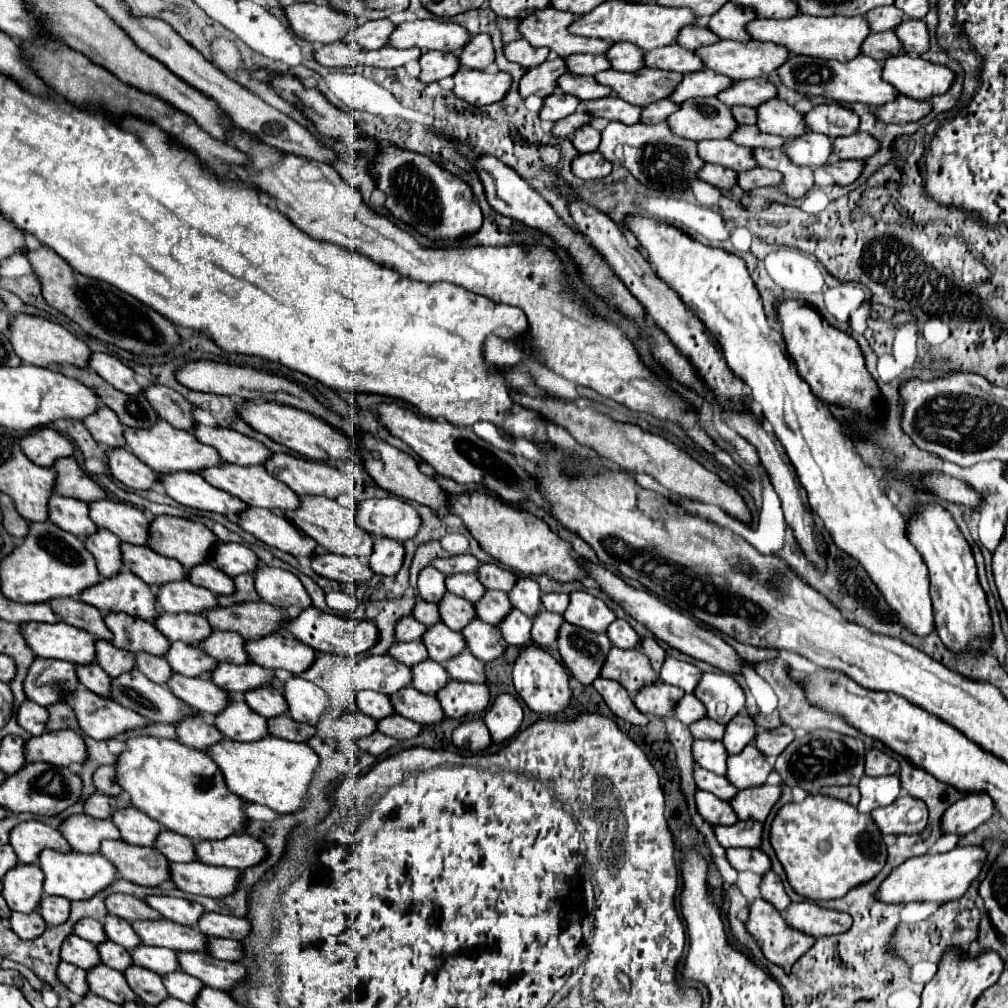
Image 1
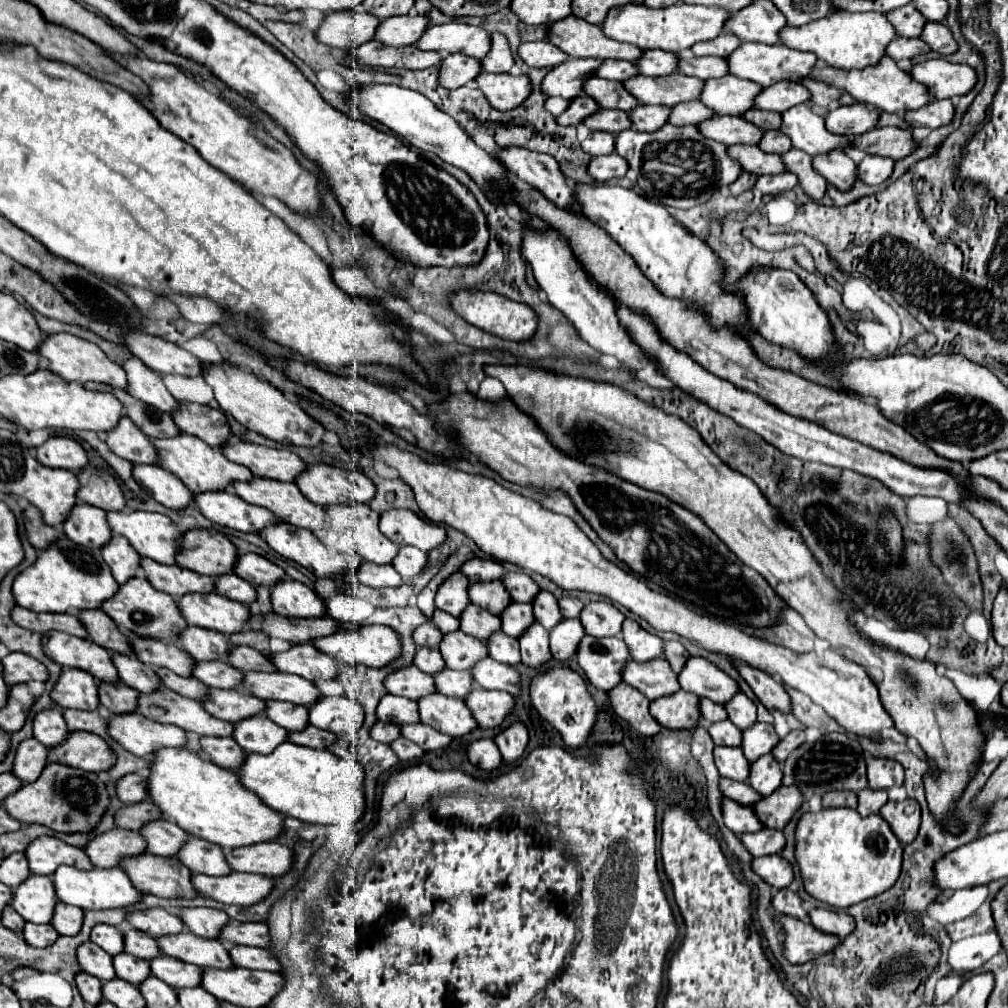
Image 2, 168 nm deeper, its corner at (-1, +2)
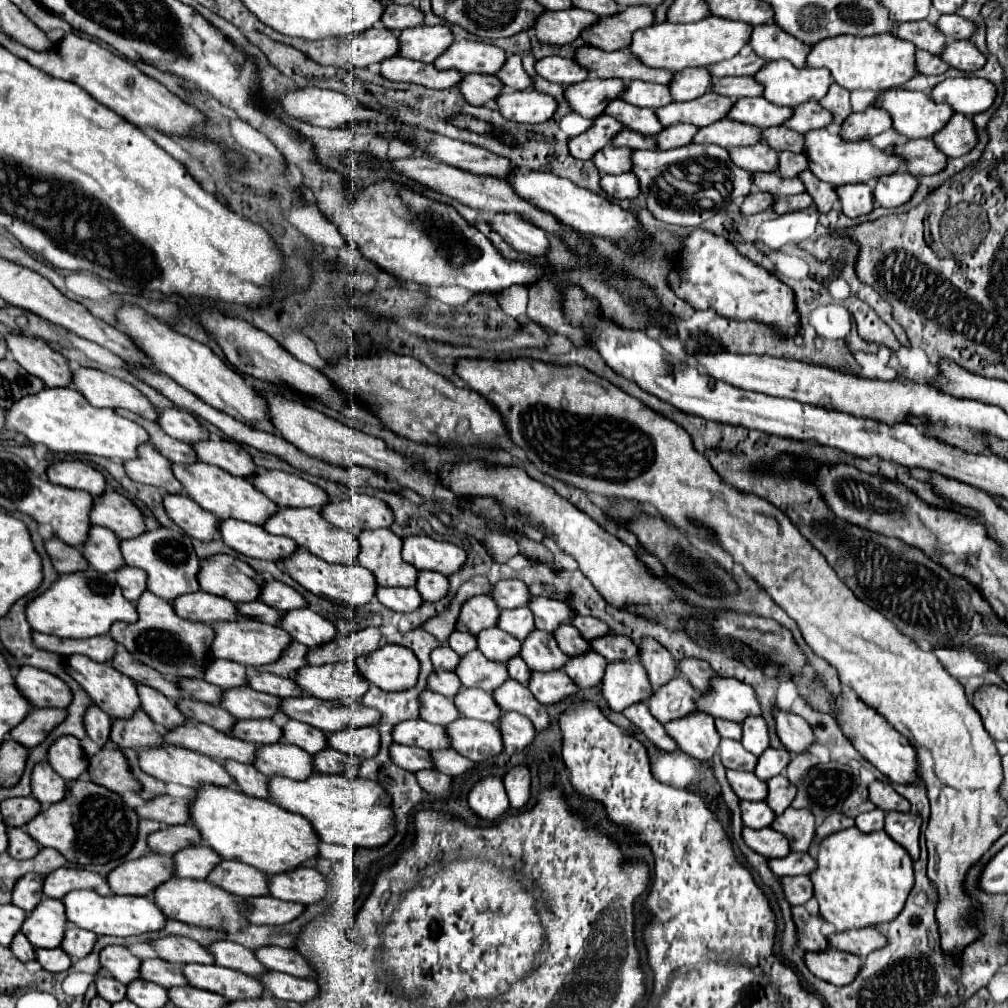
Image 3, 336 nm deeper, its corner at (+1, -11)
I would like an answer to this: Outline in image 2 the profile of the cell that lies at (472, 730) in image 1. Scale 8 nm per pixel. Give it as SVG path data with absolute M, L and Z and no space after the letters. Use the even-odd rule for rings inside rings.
M478 739L478 741L470 743L468 759L470 759L470 763L474 767L478 767L478 769L482 769L486 773L494 773L502 765L500 751L498 751L498 747L496 747L496 743L492 739Z

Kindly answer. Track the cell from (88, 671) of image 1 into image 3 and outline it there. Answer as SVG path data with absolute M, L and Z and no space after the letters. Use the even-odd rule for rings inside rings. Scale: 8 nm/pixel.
M138 708L132 718L112 720L110 740L122 748L150 748L164 744L158 726L148 718L148 714Z

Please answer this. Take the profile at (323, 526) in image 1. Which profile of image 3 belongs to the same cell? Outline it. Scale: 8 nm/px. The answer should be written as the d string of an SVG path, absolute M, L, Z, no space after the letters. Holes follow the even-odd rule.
M388 528L360 530L358 564L376 574L380 586L414 586L418 570L400 556L400 538Z

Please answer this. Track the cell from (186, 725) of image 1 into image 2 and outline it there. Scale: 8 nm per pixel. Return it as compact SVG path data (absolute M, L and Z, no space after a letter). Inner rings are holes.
M200 737L200 749L210 761L230 771L240 769L246 759L246 751L232 737Z

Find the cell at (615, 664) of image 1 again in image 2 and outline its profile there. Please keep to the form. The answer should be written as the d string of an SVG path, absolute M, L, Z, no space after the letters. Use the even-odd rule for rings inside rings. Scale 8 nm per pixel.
M664 657L646 661L646 663L630 661L630 665L626 665L626 673L622 677L626 683L634 685L640 693L650 697L650 701L656 701L660 697L680 691L678 673L674 673L670 669L670 663Z

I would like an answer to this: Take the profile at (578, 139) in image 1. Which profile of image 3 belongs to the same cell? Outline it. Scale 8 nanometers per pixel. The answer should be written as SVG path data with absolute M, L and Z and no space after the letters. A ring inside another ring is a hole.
M604 146L604 150L598 150L592 156L592 162L602 174L622 174L632 168L630 150L616 146Z

